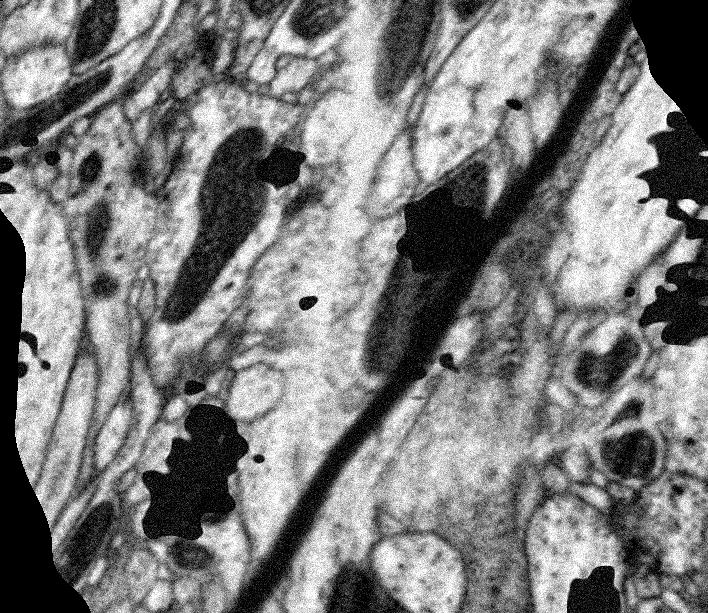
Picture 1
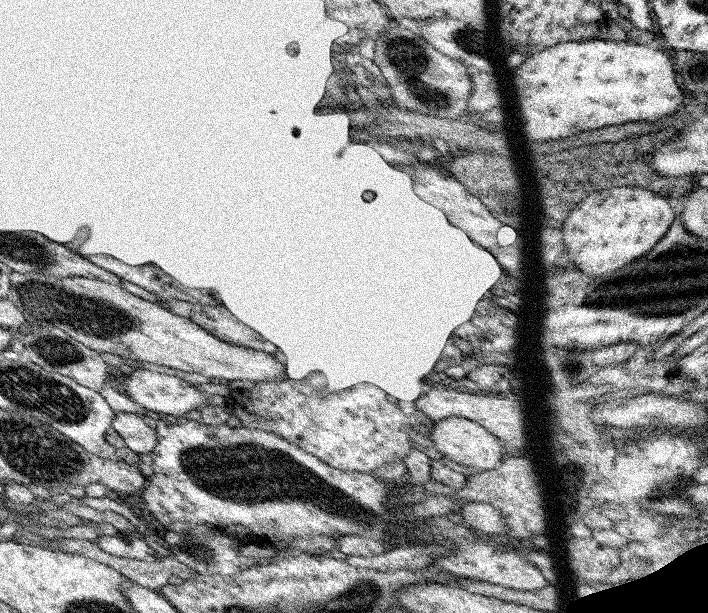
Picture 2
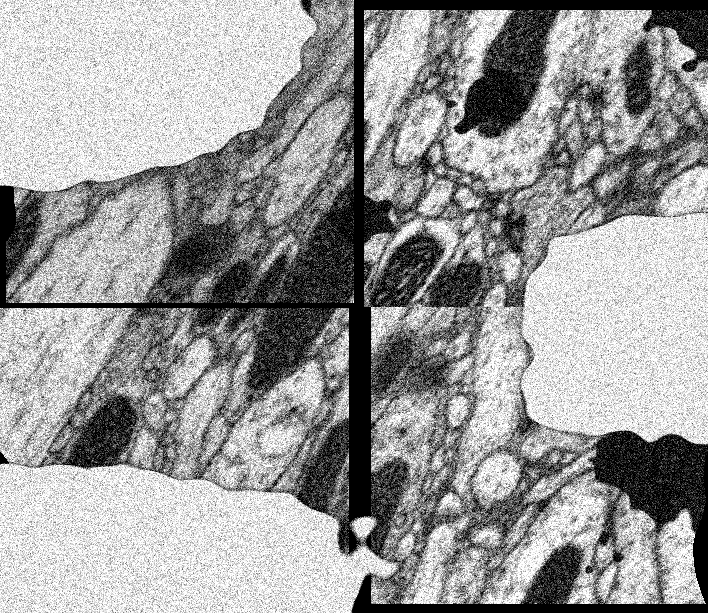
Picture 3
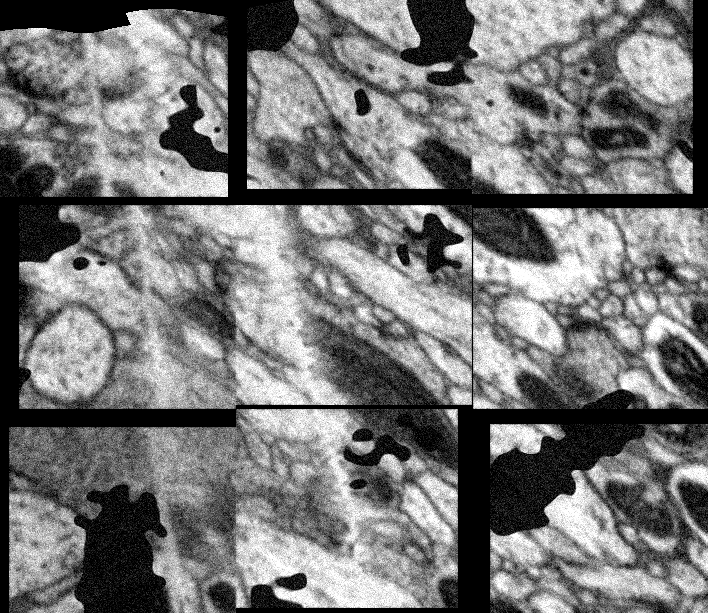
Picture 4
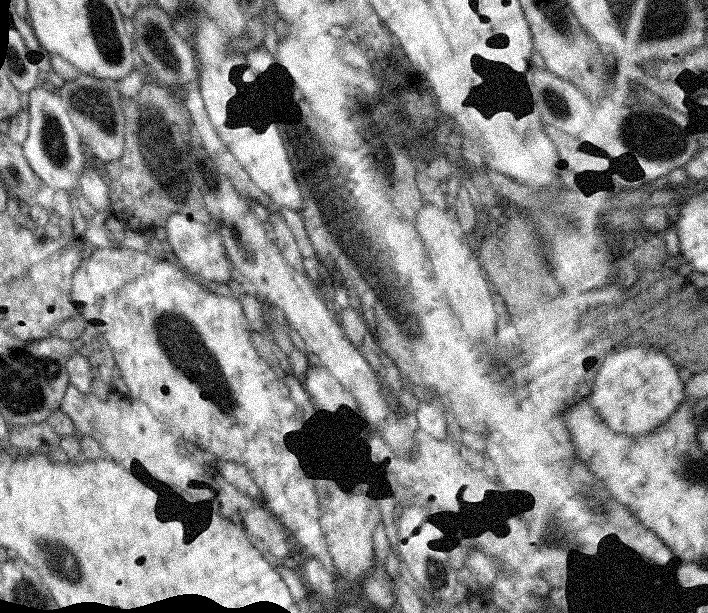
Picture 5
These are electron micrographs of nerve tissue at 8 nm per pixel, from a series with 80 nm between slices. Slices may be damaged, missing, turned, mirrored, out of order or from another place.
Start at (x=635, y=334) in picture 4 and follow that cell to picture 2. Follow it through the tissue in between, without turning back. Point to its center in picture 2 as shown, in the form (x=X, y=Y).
(x=136, y=436)

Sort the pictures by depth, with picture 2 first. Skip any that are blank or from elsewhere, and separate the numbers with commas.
2, 1, 3, 4, 5

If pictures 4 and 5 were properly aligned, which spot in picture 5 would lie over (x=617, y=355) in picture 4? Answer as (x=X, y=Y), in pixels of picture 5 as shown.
(x=118, y=180)

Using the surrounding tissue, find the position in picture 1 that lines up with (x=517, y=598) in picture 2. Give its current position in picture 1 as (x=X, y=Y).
(x=89, y=440)

